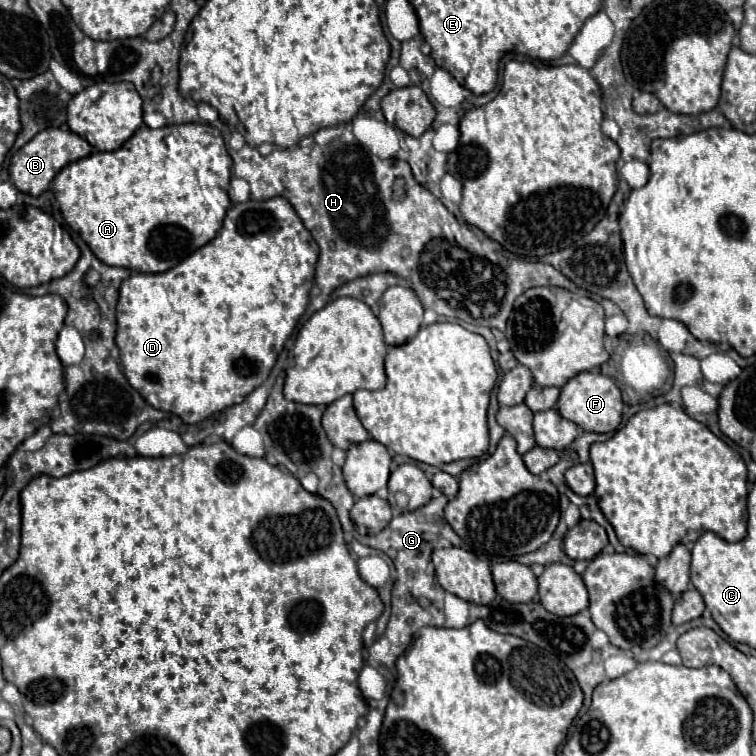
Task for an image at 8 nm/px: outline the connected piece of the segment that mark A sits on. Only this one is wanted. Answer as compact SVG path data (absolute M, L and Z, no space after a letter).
M182 123L180 127L168 125L168 127L162 127L162 129L150 129L150 127L142 125L120 149L116 149L116 151L94 151L88 157L66 165L66 169L62 169L54 177L52 191L56 195L56 201L60 203L60 211L62 211L64 221L90 245L92 253L102 263L114 265L114 267L126 267L126 269L134 269L134 271L142 271L142 273L162 273L162 271L172 269L174 265L178 265L188 255L192 255L196 249L200 249L202 245L206 245L208 241L212 241L216 237L216 233L222 227L222 219L224 219L224 215L230 207L230 199L228 199L230 177L232 177L232 159L226 151L224 139L222 139L222 135L216 127L212 127L208 123Z

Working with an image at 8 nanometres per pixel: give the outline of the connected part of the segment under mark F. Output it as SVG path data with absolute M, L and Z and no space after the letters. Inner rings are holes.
M582 371L560 389L558 411L562 417L576 423L584 431L610 433L616 431L622 421L622 395L612 377L606 377L600 371Z

